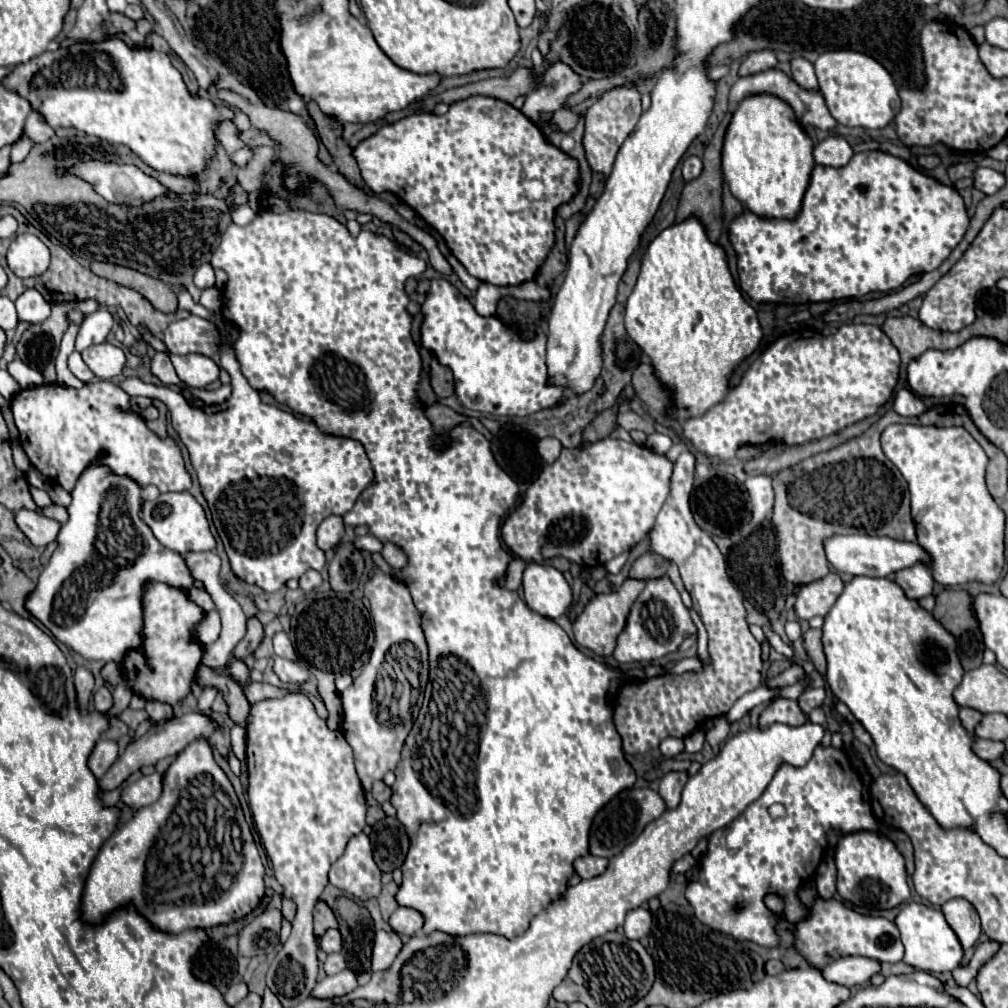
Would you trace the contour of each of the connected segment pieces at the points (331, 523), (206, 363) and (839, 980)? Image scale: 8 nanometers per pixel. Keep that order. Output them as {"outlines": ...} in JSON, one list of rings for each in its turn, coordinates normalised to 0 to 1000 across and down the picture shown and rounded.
{"outlines":[[[[325,512],[315,522],[315,544],[327,546],[331,544],[341,532],[341,516],[339,512]]],[[[169,349],[169,357],[177,375],[194,385],[202,385],[204,381],[216,377],[216,361],[204,353],[173,353]]],[[[835,948],[815,962],[815,968],[835,978],[857,978],[873,964],[873,954],[857,948]]]]}

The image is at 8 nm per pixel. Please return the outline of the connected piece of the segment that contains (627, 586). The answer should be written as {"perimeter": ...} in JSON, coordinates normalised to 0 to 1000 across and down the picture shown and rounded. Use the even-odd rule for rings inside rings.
{"perimeter":[[[621,573],[619,579],[611,587],[603,587],[603,589],[589,591],[581,599],[581,603],[577,605],[577,609],[567,618],[567,625],[569,625],[571,637],[575,641],[587,645],[591,651],[605,651],[609,647],[609,641],[611,641],[611,631],[619,623],[619,617],[621,617],[621,611],[625,607],[625,601],[633,593],[633,589],[639,585],[639,581],[641,581],[641,575]]]}

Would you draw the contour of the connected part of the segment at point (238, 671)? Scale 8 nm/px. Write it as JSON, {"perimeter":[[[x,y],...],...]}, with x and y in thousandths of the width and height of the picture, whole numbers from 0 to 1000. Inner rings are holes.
{"perimeter":[[[228,653],[228,663],[226,663],[226,667],[230,669],[230,673],[232,673],[236,679],[240,679],[240,677],[244,675],[244,659],[242,659],[240,655]]]}

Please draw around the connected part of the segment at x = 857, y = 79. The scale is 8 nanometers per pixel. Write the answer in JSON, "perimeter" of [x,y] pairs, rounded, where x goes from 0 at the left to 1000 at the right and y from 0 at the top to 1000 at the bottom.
{"perimeter":[[[823,50],[812,56],[808,69],[823,113],[837,125],[877,127],[893,109],[893,97],[885,75],[865,56],[847,50]]]}

